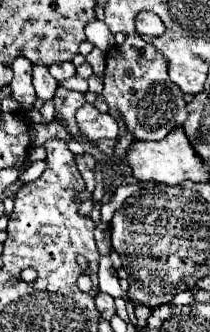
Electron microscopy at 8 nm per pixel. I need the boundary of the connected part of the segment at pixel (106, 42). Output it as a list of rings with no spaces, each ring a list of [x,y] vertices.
[[[94,19],[92,23],[86,25],[86,37],[90,43],[94,43],[98,49],[102,49],[104,53],[114,45],[114,35],[110,33],[110,29],[106,27],[104,21]]]

